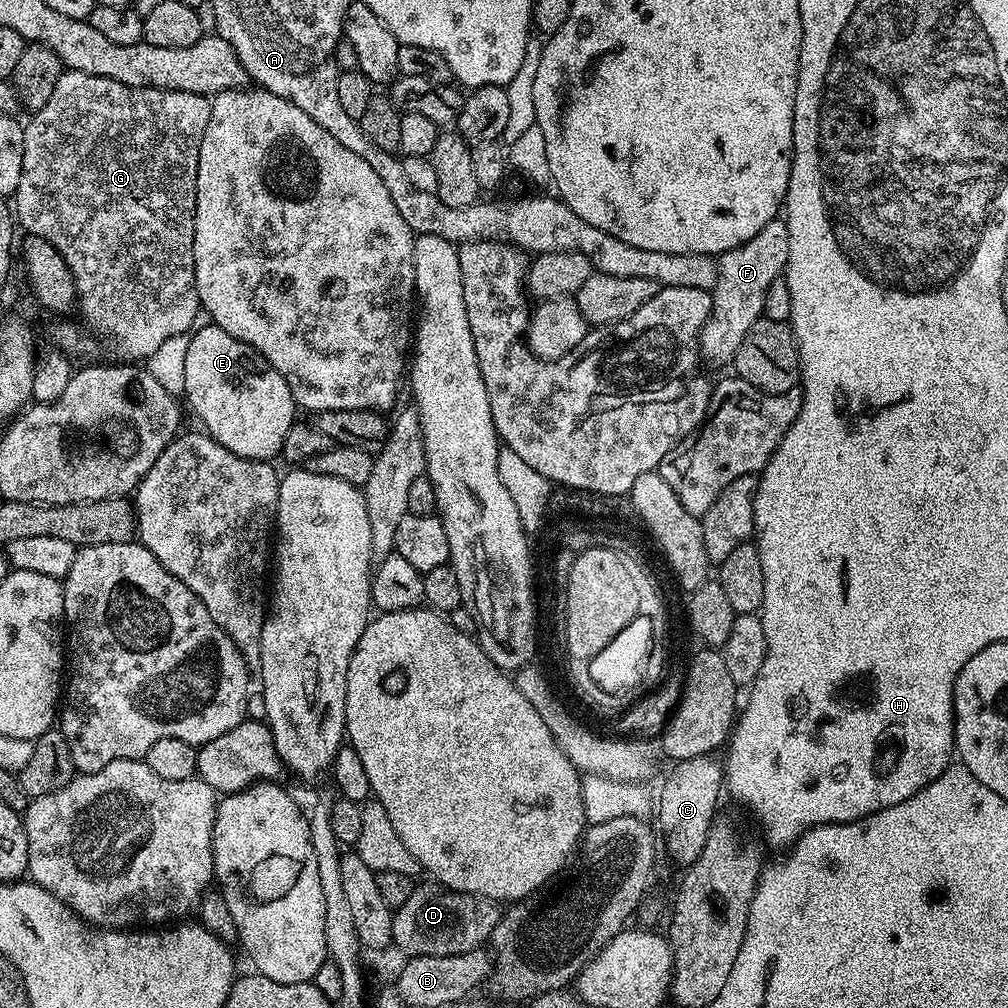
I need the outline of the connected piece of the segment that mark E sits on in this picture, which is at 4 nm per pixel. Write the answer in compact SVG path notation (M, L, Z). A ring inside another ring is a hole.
M209 322L205 328L197 328L188 336L189 349L186 351L186 382L183 395L188 398L188 404L196 411L196 416L201 420L203 431L209 436L213 436L222 446L226 446L226 450L230 450L234 454L238 454L242 458L250 458L251 460L271 461L280 456L282 450L282 442L286 442L286 430L290 430L292 424L297 423L298 405L296 399L290 394L290 386L286 382L286 378L282 378L282 374L278 374L278 370L274 370L274 366L270 366L270 362L266 362L264 356L257 354L250 346L246 346L246 342L242 342L238 338L234 338L230 334L226 334L226 330L222 330L216 324Z

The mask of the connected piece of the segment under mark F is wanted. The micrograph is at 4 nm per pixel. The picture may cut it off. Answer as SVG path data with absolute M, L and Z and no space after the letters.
M783 219L766 222L754 238L742 246L724 253L718 260L718 278L712 289L712 313L700 331L699 355L712 364L724 364L733 359L746 338L746 330L764 315L766 290L770 282L784 271L784 263L790 254L790 234Z

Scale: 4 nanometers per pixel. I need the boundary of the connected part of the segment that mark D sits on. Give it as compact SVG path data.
M431 886L432 888L417 887L402 902L402 906L392 913L392 944L400 947L408 956L449 956L450 954L466 954L466 950L481 947L491 937L498 926L502 908L495 900L484 896L475 896L469 892L454 892L451 888Z

